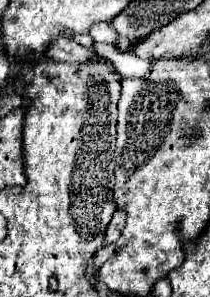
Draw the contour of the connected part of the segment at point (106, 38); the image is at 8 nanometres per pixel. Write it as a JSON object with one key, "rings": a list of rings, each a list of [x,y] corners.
{"rings":[[[95,24],[95,26],[91,26],[89,36],[93,40],[97,40],[97,42],[107,42],[111,45],[115,45],[115,42],[117,42],[117,34],[115,34],[115,30],[109,24]]]}

